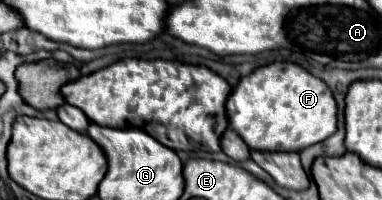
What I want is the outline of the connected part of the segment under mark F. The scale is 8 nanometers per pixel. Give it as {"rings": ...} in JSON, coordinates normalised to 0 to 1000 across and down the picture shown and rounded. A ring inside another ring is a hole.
{"rings":[[[712,310],[623,410],[592,510],[592,570],[602,630],[660,750],[785,760],[874,670],[885,520],[869,450],[785,320]]]}

